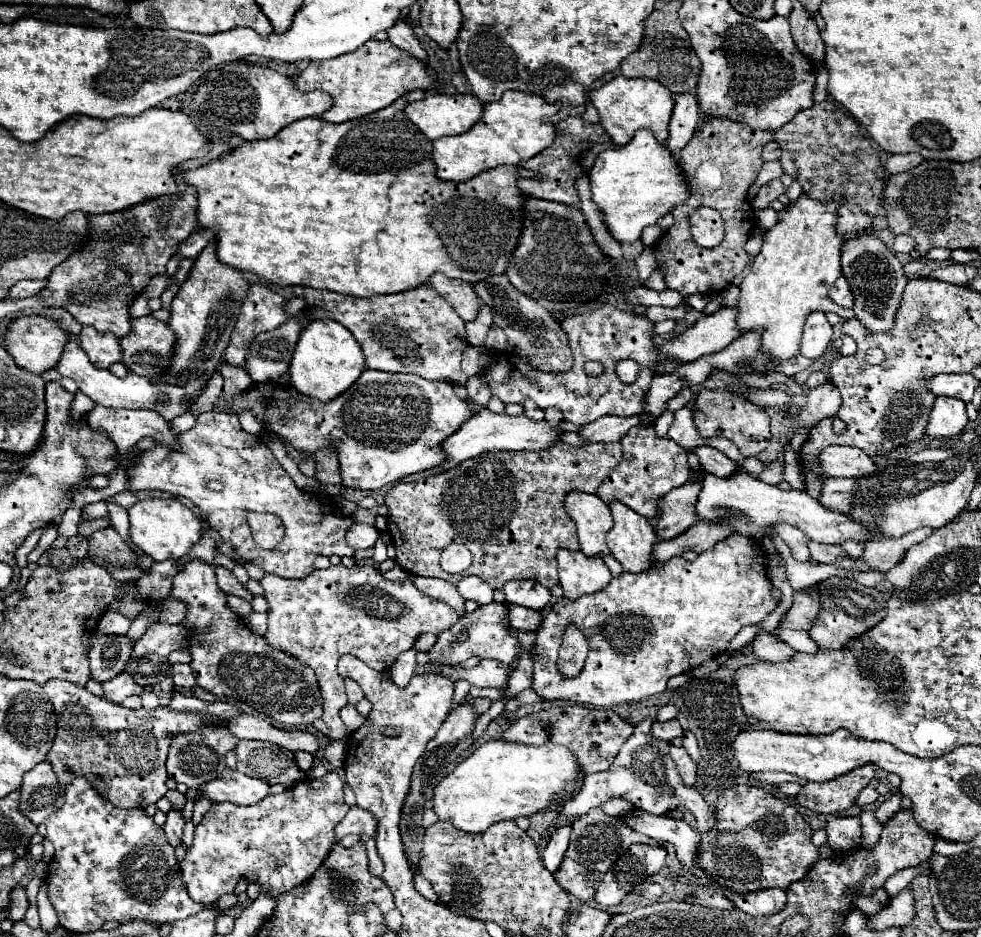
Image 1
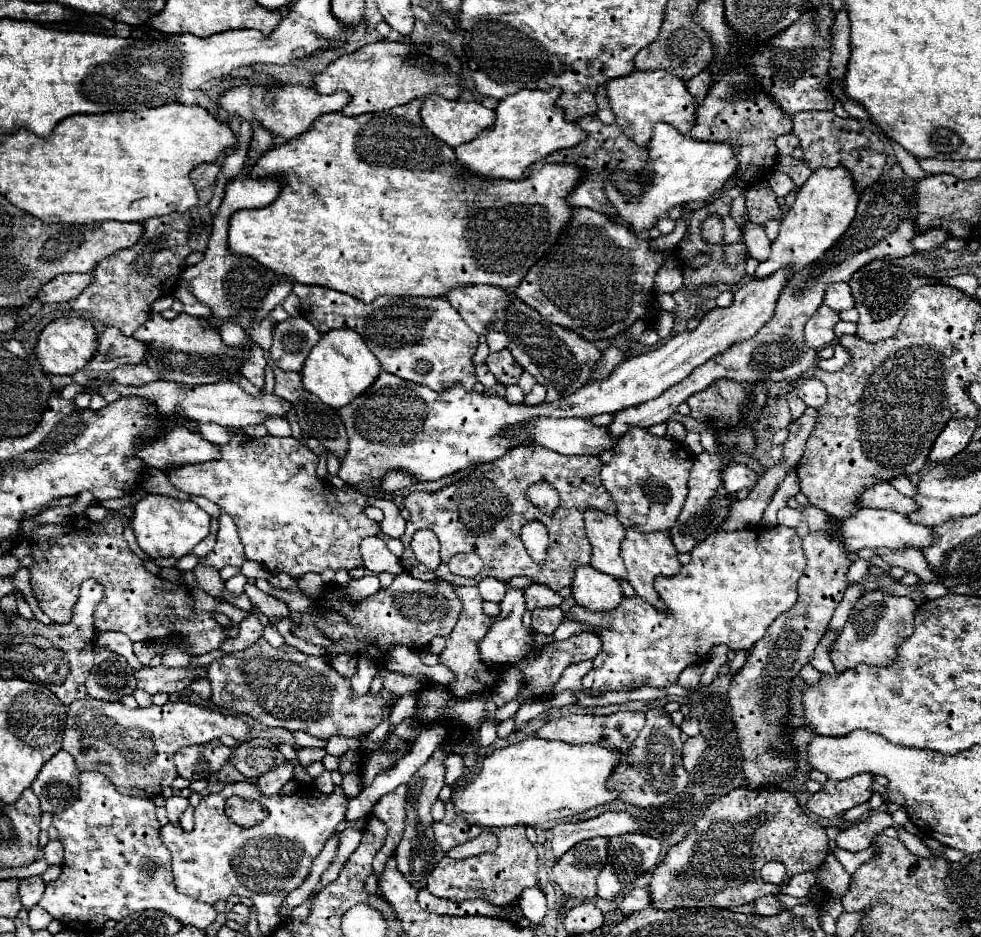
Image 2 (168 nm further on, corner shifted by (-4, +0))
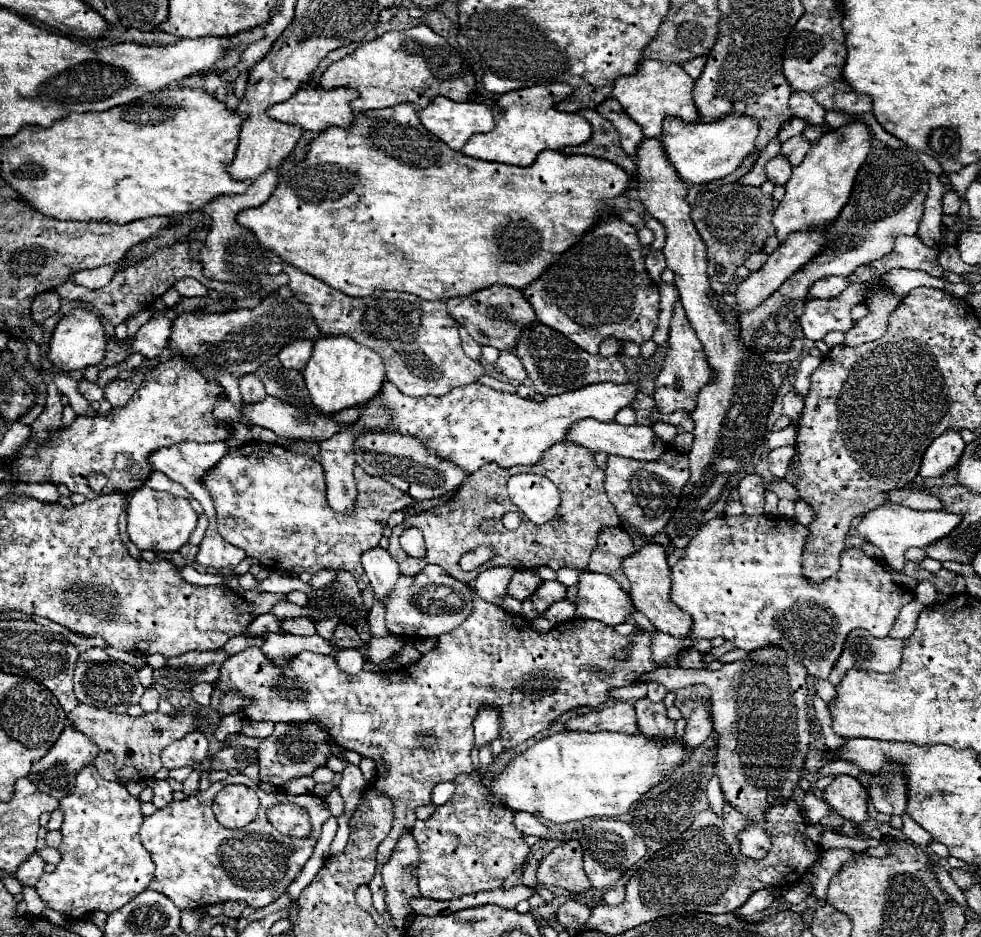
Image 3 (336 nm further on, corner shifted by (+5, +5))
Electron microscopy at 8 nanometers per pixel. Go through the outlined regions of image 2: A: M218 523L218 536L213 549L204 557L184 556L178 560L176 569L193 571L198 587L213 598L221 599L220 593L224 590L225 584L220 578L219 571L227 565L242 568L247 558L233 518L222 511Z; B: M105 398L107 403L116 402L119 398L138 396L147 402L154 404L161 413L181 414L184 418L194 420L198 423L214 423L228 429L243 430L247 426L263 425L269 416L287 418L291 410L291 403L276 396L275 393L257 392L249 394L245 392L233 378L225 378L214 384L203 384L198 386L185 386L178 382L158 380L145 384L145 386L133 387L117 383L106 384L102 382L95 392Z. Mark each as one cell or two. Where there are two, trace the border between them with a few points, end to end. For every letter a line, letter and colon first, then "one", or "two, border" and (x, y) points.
A: two, border (193, 570), (199, 563), (202, 563), (218, 571)
B: one

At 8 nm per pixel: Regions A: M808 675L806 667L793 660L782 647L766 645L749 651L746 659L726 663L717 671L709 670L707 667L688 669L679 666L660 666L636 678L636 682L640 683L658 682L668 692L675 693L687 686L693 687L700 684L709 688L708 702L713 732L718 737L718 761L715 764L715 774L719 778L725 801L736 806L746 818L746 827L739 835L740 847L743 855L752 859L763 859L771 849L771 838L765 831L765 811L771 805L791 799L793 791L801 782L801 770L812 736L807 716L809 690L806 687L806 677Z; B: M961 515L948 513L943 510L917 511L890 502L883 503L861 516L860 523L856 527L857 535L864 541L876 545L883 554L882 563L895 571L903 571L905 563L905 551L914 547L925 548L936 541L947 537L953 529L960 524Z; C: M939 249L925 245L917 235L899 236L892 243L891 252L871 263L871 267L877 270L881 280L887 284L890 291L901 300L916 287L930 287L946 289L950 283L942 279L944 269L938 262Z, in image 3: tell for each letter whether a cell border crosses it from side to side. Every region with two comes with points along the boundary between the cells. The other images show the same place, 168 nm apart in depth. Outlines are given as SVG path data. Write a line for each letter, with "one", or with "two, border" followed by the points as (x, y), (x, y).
A: one
B: one
C: two, border (880, 275), (891, 268), (903, 267), (926, 270), (933, 276), (941, 277)

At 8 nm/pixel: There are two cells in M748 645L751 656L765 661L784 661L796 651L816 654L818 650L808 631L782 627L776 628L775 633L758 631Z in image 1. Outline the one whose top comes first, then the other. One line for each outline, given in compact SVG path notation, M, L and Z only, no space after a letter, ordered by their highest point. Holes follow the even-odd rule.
M778 627L775 629L776 636L783 640L790 648L801 653L816 654L818 644L812 640L806 630L794 630Z
M766 630L758 631L748 645L749 654L757 657L758 660L784 661L796 652L783 640L780 640L776 633L766 632Z

